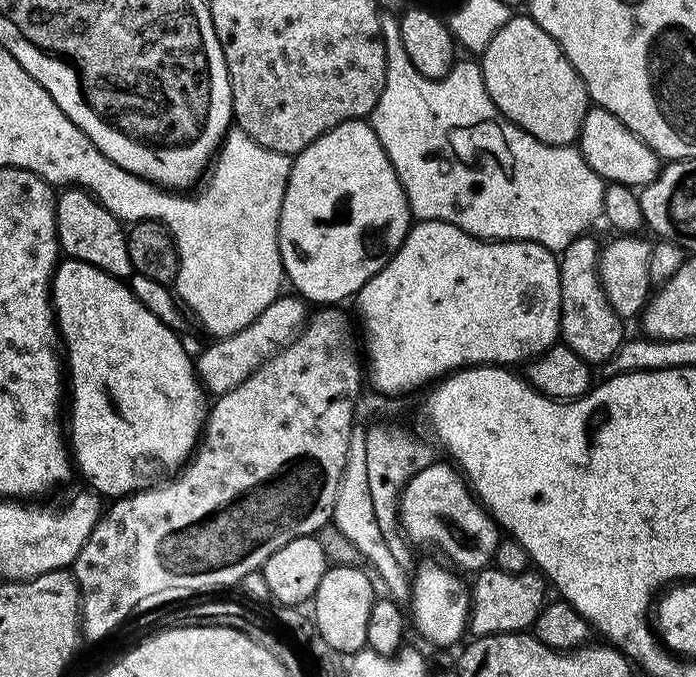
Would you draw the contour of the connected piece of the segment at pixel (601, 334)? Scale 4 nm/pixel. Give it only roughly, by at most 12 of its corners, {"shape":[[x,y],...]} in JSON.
{"shape":[[585,234],[560,261],[560,336],[590,365],[624,343]]}

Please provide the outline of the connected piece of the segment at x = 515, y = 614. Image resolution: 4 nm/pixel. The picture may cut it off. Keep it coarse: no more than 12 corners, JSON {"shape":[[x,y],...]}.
{"shape":[[489,566],[470,584],[473,637],[528,632],[544,609],[535,571]]}

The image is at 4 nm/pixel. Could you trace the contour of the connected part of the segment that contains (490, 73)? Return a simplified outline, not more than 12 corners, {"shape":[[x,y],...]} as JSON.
{"shape":[[527,14],[478,60],[512,124],[575,145],[590,107],[566,54]]}

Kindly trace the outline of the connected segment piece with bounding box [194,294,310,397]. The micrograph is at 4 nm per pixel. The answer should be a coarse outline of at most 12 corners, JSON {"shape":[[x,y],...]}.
{"shape":[[282,294],[250,326],[213,339],[196,374],[217,397],[296,339],[310,308]]}

